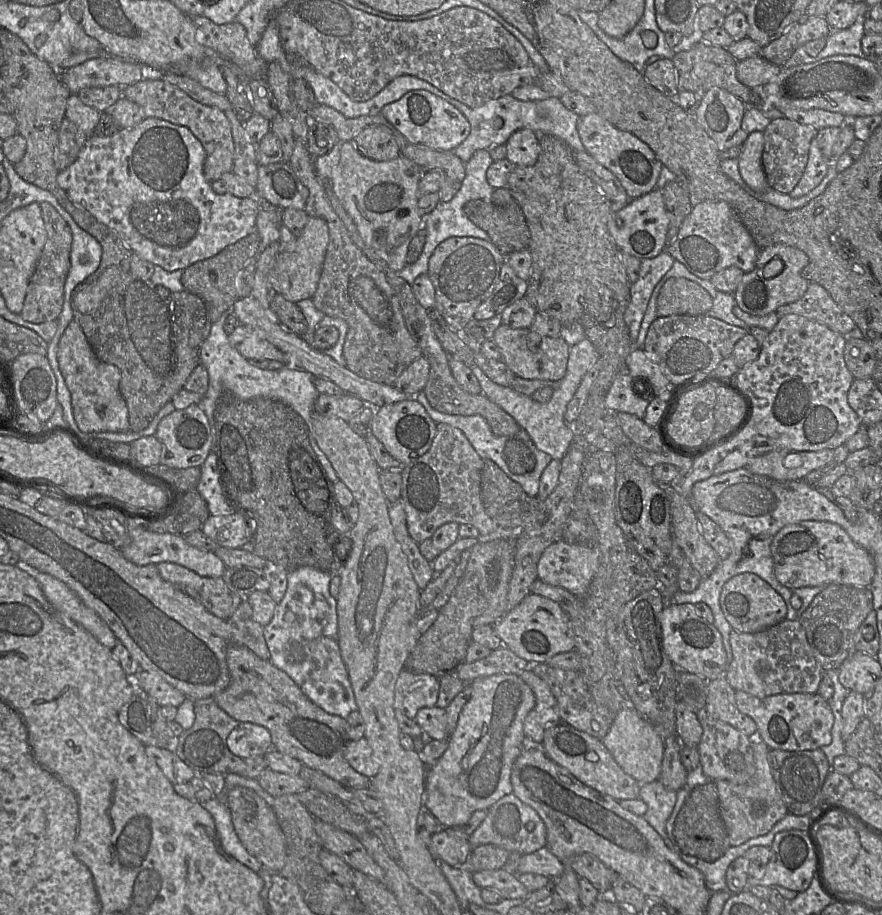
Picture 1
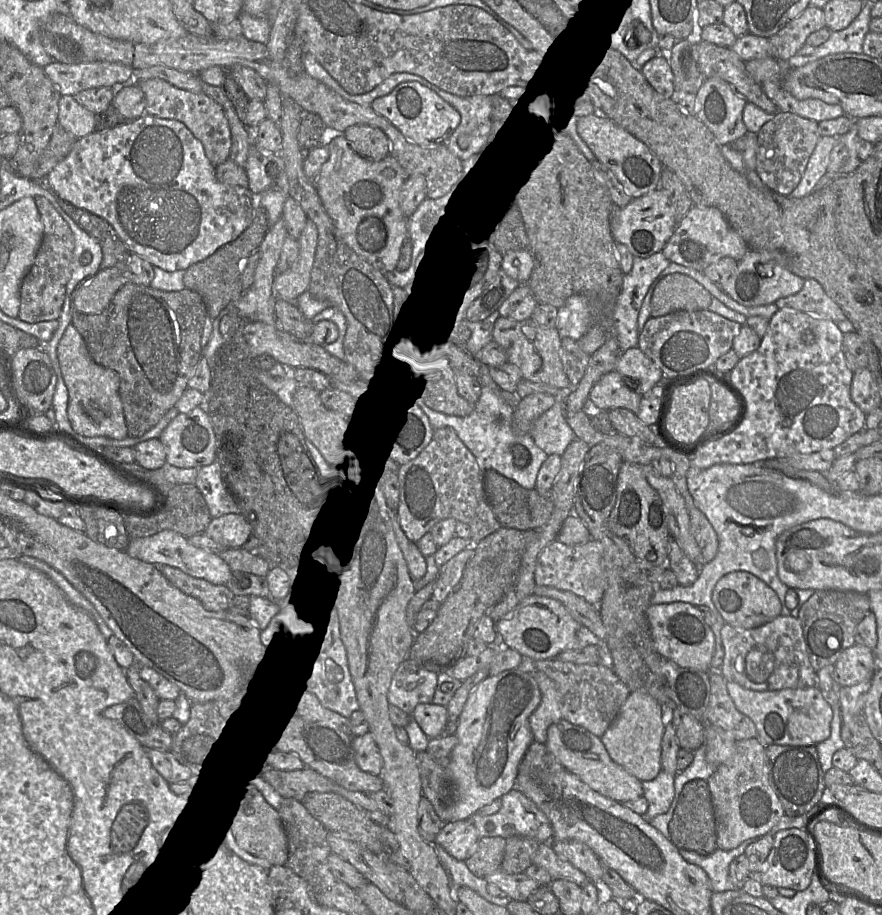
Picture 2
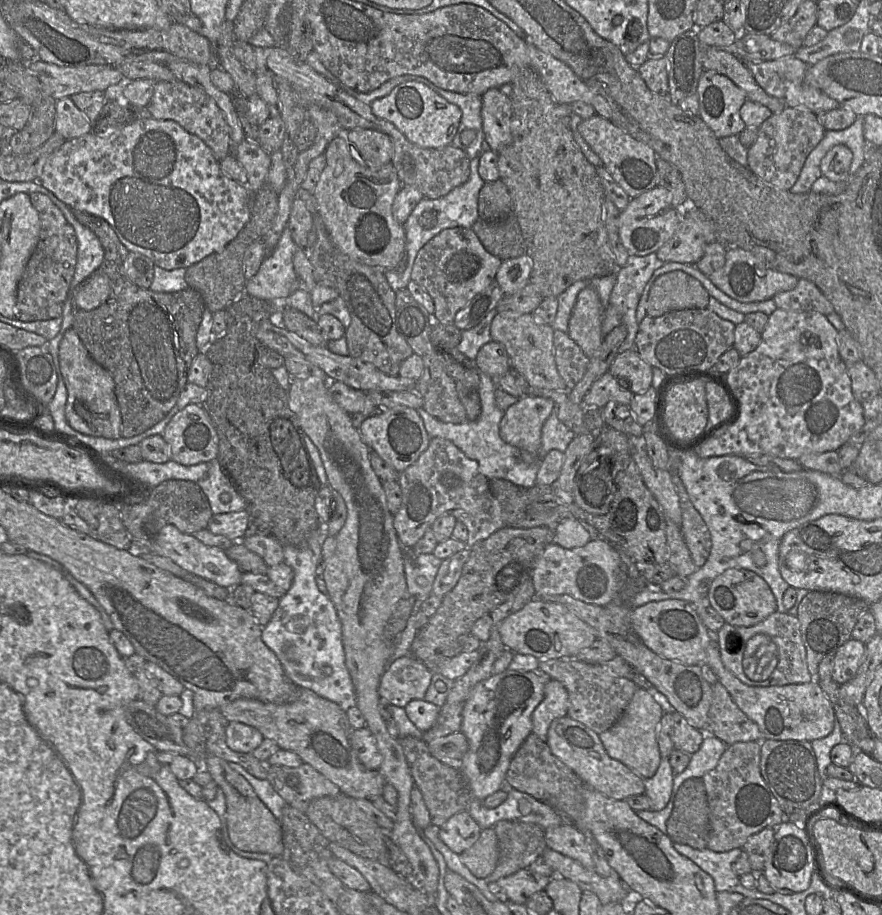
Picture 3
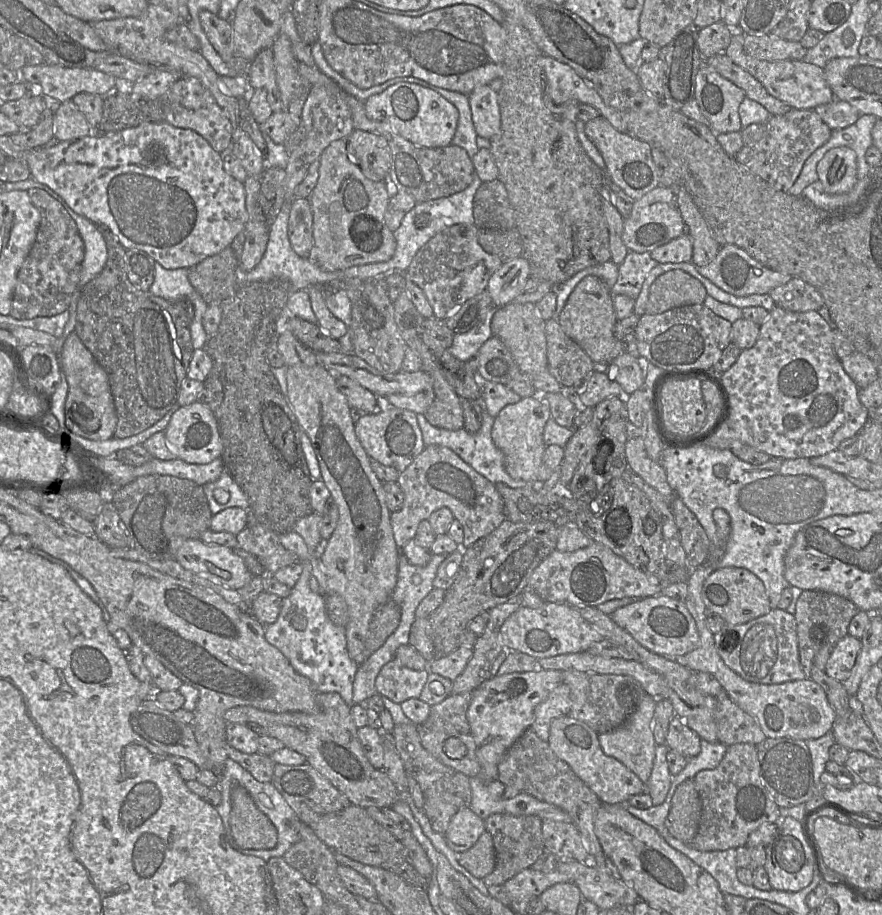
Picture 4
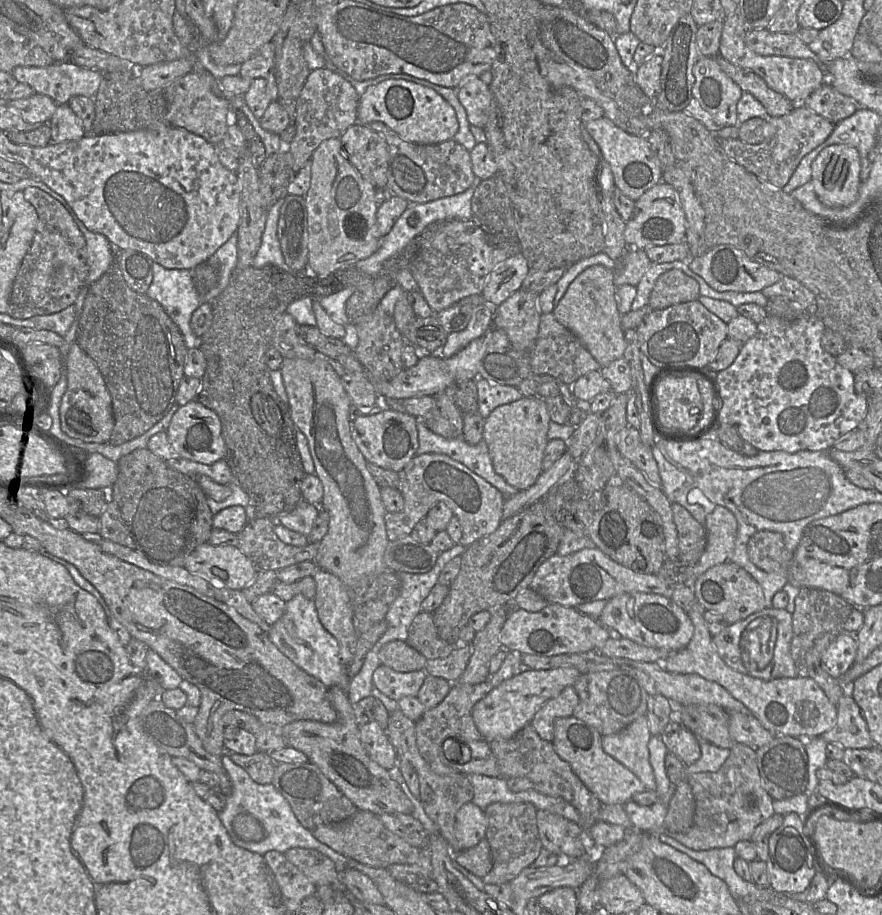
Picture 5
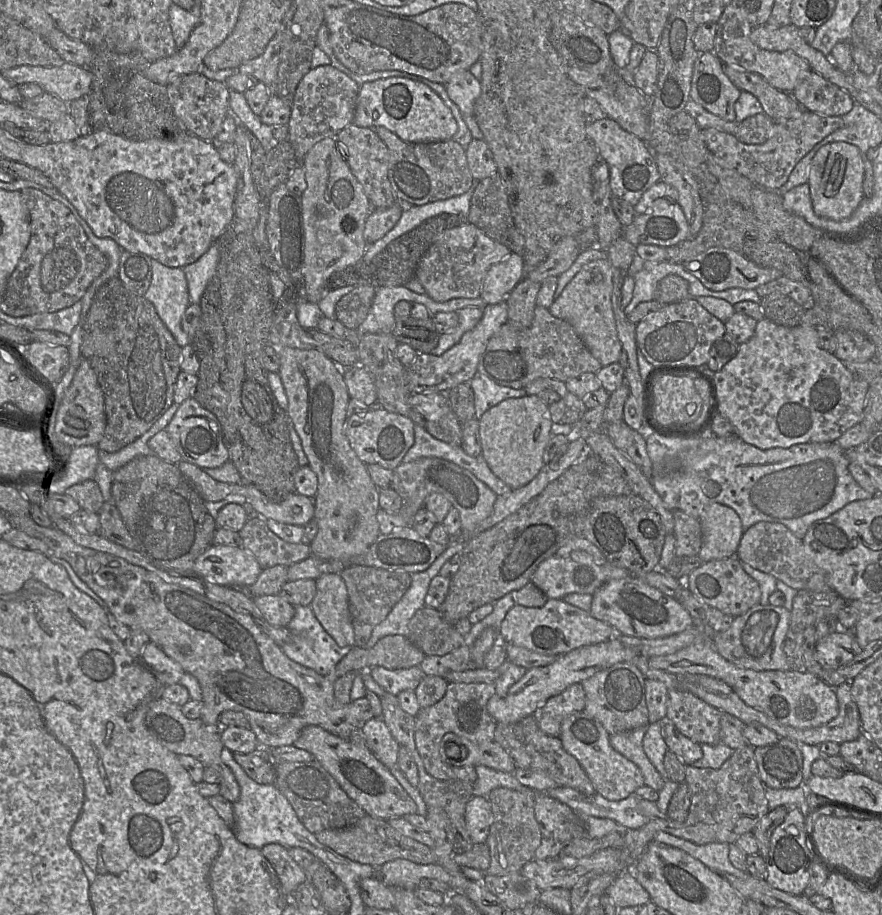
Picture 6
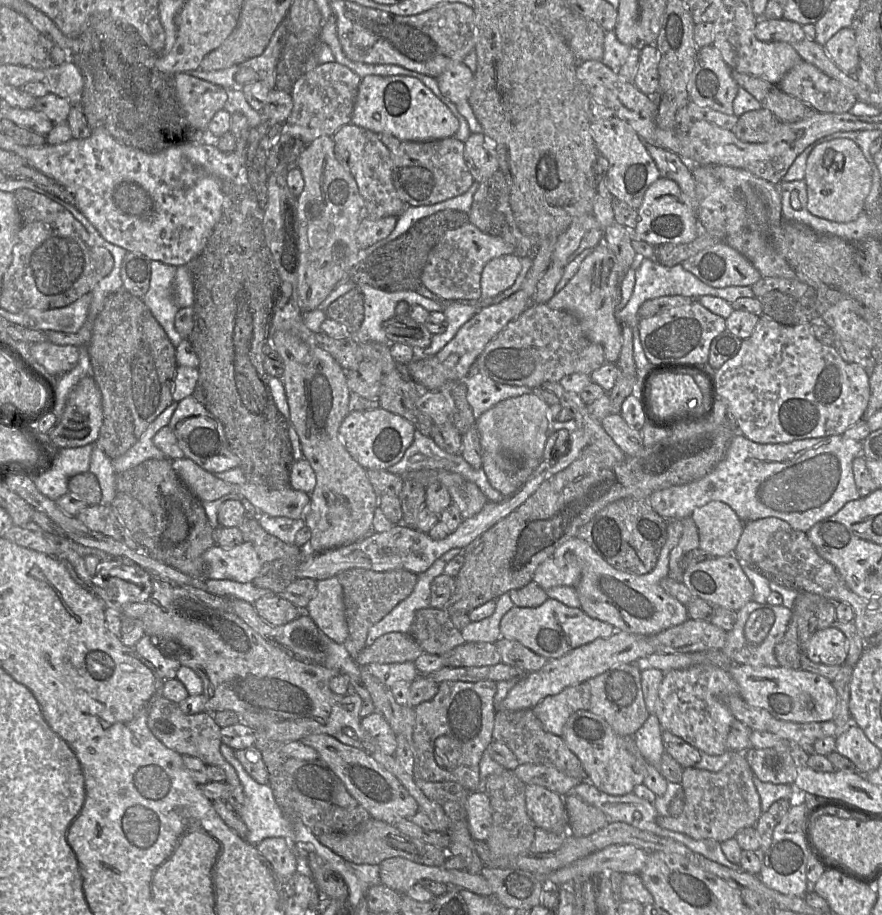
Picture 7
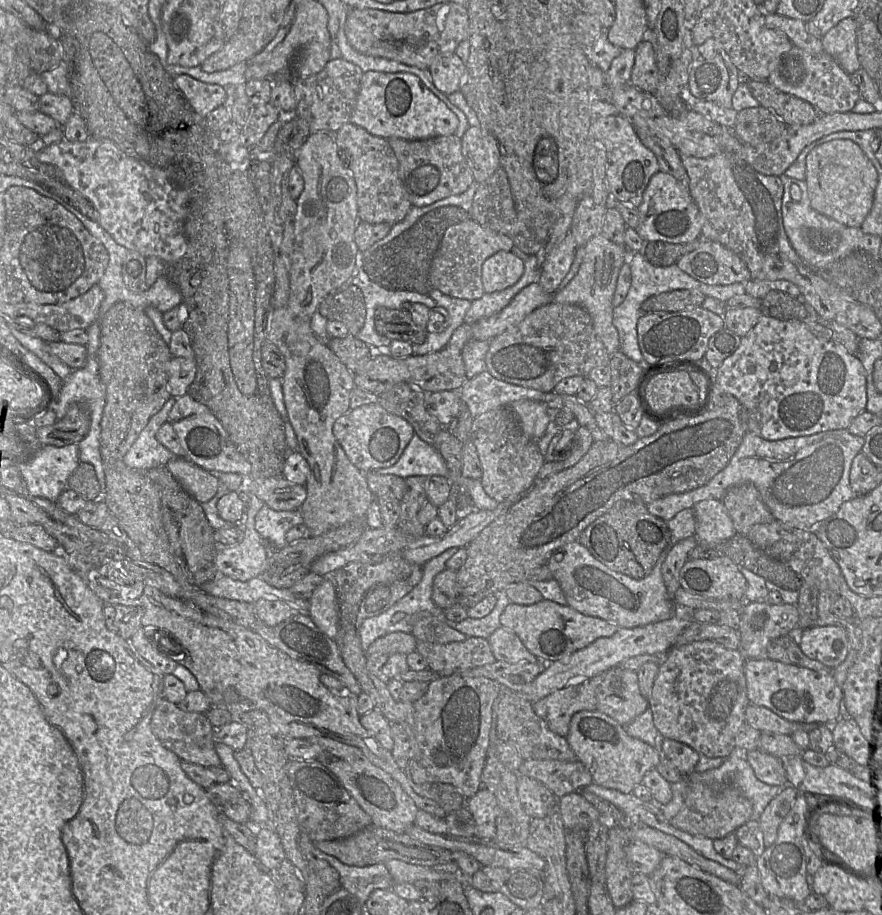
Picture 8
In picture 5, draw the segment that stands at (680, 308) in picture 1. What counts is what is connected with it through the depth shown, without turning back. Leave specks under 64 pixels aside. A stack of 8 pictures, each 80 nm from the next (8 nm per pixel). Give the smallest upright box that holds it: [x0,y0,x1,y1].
[648,269,699,310]

